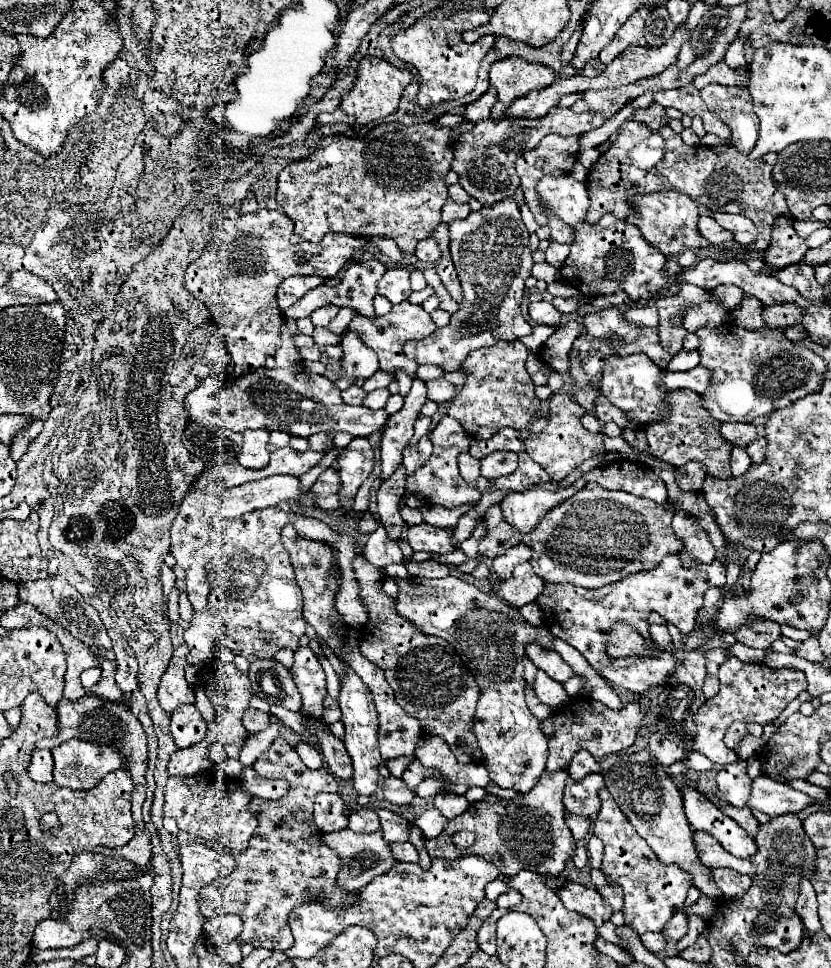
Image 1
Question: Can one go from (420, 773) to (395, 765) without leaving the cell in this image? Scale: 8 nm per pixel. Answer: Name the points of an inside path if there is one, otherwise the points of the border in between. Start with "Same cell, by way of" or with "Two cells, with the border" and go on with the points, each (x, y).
Two cells, with the border (401, 778), (402, 774), (404, 773), (404, 770), (411, 764), (413, 757)

